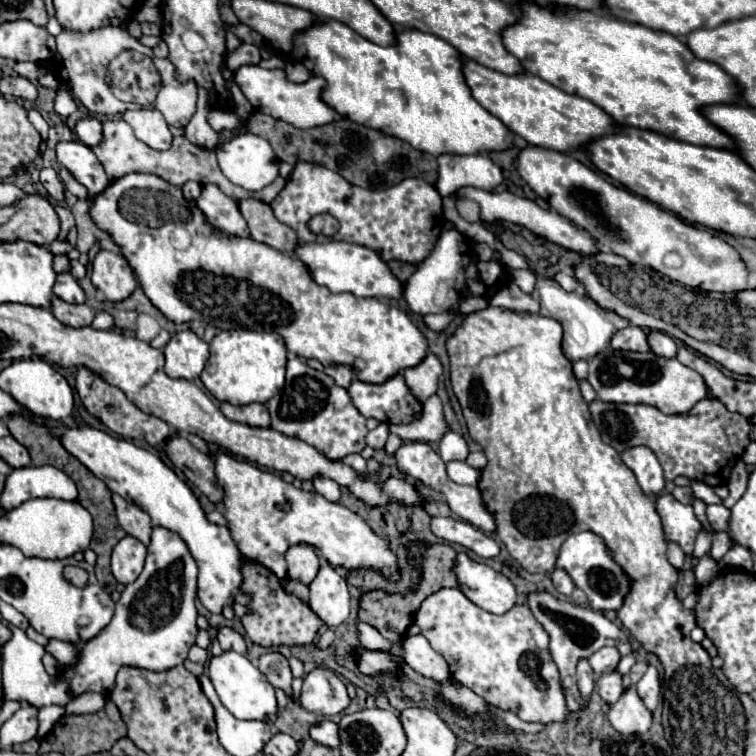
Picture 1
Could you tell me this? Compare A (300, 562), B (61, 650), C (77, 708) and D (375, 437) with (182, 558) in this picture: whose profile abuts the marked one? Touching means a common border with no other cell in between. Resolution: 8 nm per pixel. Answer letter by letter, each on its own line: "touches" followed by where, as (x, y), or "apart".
A: apart
B: touches (74, 663)
C: touches (91, 691)
D: apart

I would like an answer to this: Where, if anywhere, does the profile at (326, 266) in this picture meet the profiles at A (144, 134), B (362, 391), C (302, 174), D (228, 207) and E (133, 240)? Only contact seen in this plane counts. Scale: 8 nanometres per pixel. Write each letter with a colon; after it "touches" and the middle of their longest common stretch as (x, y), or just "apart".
A: apart
B: apart
C: touches (348, 243)
D: apart
E: touches (340, 291)

